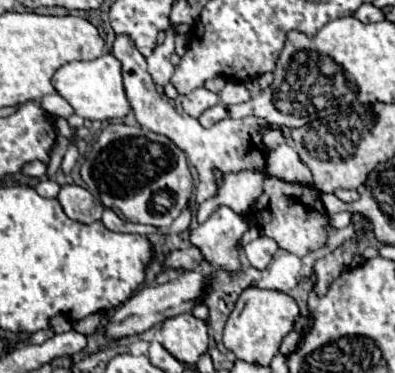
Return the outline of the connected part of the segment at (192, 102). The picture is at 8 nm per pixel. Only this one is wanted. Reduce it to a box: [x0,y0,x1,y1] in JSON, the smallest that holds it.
[181,87,219,119]

